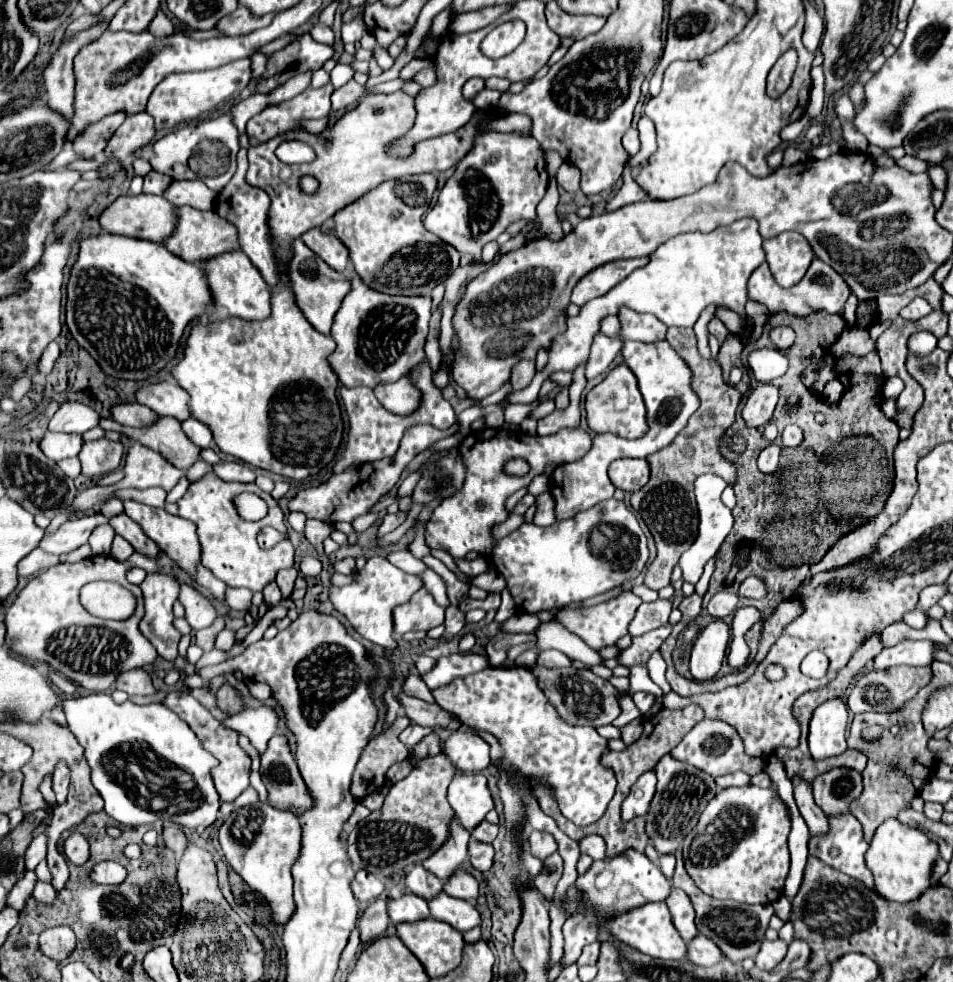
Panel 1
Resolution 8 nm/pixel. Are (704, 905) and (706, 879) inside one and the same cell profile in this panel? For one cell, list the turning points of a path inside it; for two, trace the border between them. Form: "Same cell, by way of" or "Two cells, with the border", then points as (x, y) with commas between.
Two cells, with the border (681, 849), (687, 874), (693, 879), (697, 888), (707, 894), (707, 896), (717, 900), (732, 900), (750, 905), (772, 903)

